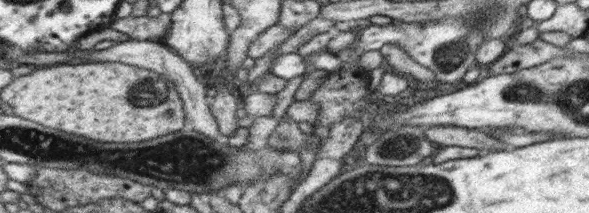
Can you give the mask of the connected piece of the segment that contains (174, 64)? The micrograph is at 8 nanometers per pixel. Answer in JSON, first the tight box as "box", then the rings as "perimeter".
{"box":[77,39,221,139],"perimeter":[[[129,39],[121,43],[115,43],[113,47],[107,50],[99,50],[99,52],[77,52],[83,54],[85,58],[93,60],[93,62],[125,62],[125,64],[133,64],[135,67],[151,70],[168,77],[174,83],[176,91],[181,94],[181,100],[184,108],[184,115],[187,121],[193,125],[193,130],[206,136],[207,139],[221,139],[215,118],[211,115],[210,106],[205,100],[207,85],[201,84],[195,76],[195,72],[191,66],[183,61],[181,56],[173,54],[171,50],[162,42],[142,41],[139,39]]]}

